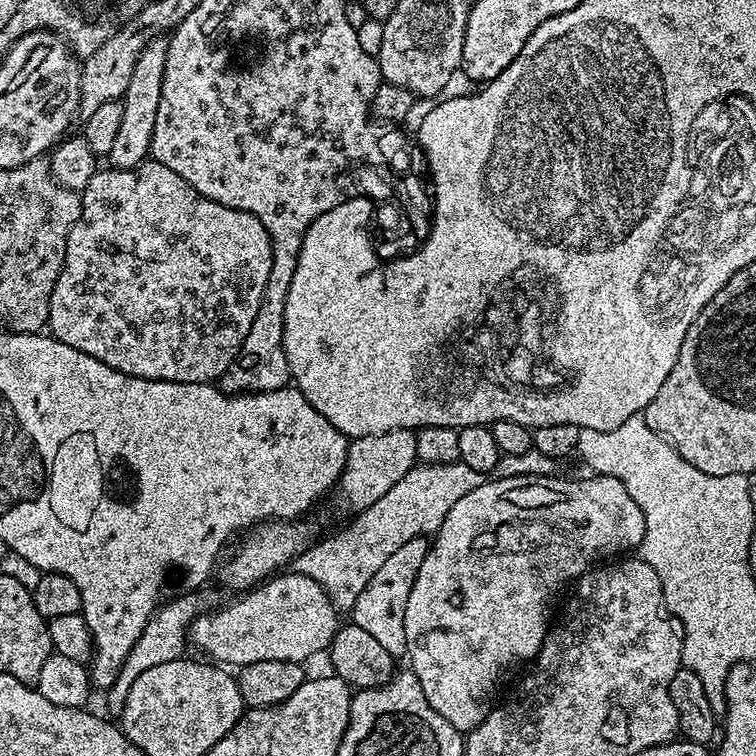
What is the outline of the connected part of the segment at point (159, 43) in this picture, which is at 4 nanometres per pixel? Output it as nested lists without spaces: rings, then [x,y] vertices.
[[[164,38],[151,40],[138,54],[138,62],[134,62],[134,74],[130,74],[130,86],[126,86],[122,97],[122,124],[114,137],[114,144],[106,155],[106,160],[114,168],[137,168],[149,159],[152,150],[152,135],[154,134],[154,118],[158,118],[158,98],[162,98],[162,74],[166,70],[166,54],[168,41]]]

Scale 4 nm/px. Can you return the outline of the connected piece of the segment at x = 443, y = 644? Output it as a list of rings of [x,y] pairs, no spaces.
[[[592,474],[589,477],[589,480],[556,480],[555,475],[485,479],[484,484],[478,486],[478,490],[470,490],[470,494],[458,498],[458,503],[451,508],[450,514],[446,514],[446,522],[442,522],[440,529],[431,537],[428,553],[425,561],[422,562],[421,569],[418,570],[417,578],[410,590],[409,601],[406,604],[406,660],[412,663],[409,664],[410,671],[418,678],[426,702],[430,702],[432,709],[438,714],[442,714],[442,718],[446,718],[446,722],[450,722],[450,726],[454,726],[462,734],[471,732],[484,721],[484,717],[490,711],[489,705],[486,706],[484,703],[495,694],[500,679],[511,668],[535,661],[541,646],[544,645],[544,638],[550,631],[550,625],[553,623],[552,603],[555,602],[556,595],[568,583],[569,587],[573,582],[579,580],[593,566],[599,565],[609,558],[631,553],[628,552],[631,548],[633,551],[640,547],[642,538],[646,534],[646,522],[638,502],[634,502],[634,498],[630,498],[630,490],[626,490],[626,486],[621,480],[613,476]]]

